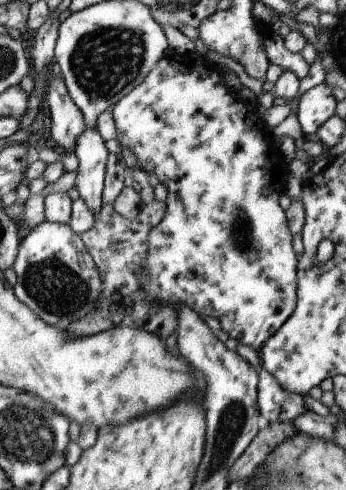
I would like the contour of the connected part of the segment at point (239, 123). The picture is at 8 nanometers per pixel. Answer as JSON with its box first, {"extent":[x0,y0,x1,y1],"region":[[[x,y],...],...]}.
{"extent":[111,53,297,350],"region":[[[191,53],[185,56],[183,61],[162,56],[162,59],[156,61],[156,65],[148,71],[142,83],[136,85],[128,95],[124,95],[112,106],[111,115],[115,125],[116,138],[120,141],[121,147],[129,149],[136,159],[140,157],[141,169],[147,174],[154,174],[158,181],[166,187],[167,192],[164,201],[164,217],[154,229],[150,229],[150,233],[146,237],[146,257],[144,257],[144,265],[138,271],[140,285],[144,287],[142,291],[146,293],[146,301],[152,305],[186,305],[200,318],[214,317],[228,338],[258,350],[294,311],[297,261],[292,246],[290,246],[291,233],[285,219],[285,213],[278,206],[280,195],[285,193],[287,177],[284,171],[285,163],[272,144],[269,129],[264,125],[261,116],[256,114],[254,107],[253,110],[248,109],[248,104],[238,97],[235,90],[226,87],[216,65],[199,54]]]}

